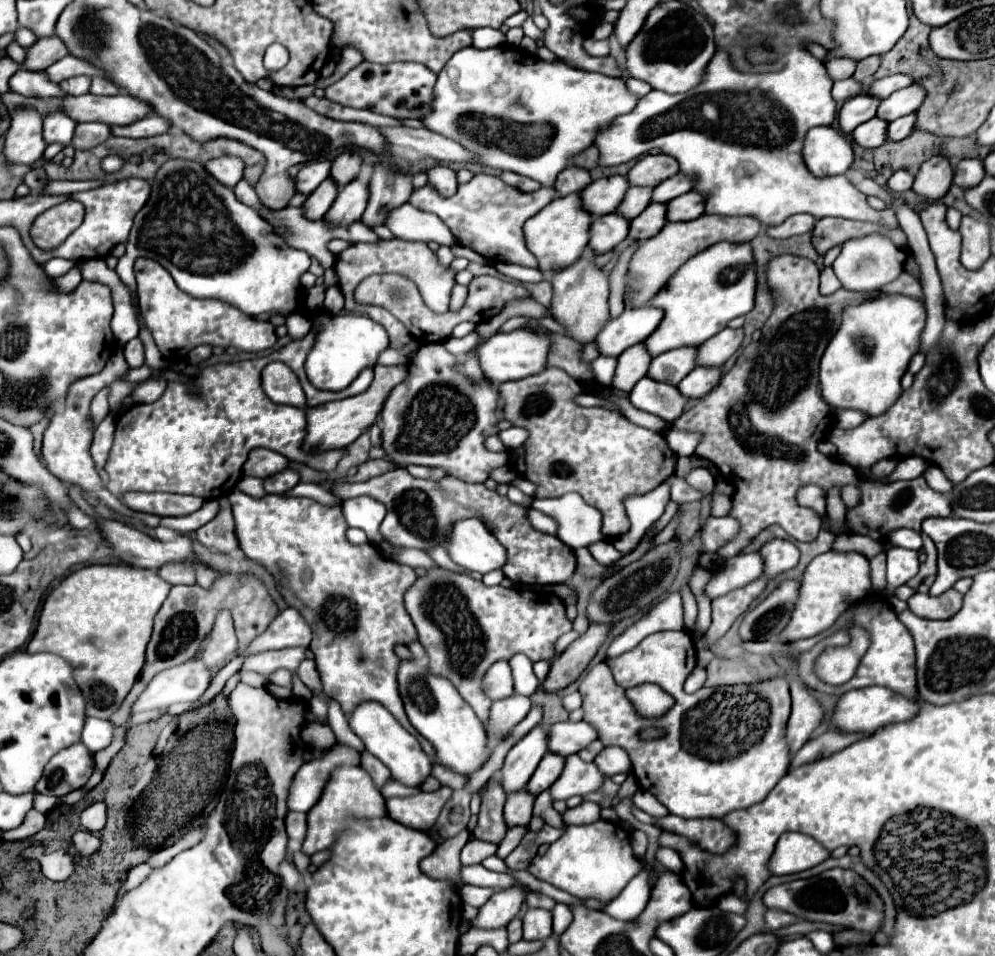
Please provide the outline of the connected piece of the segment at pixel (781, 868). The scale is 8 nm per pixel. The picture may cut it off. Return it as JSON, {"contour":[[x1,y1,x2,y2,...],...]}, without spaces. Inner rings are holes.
{"contour":[[802,832,782,834,774,854,768,860,770,874,796,874,808,870,830,856,826,848,822,848,814,838]]}

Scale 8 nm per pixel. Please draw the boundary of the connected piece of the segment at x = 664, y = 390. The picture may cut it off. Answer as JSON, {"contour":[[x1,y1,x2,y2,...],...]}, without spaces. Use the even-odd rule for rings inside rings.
{"contour":[[642,378,632,388,630,402,638,410,656,414,656,416,664,418,666,422,674,422,682,414,688,400,682,398,682,394,678,394,676,386,654,382,650,378]]}

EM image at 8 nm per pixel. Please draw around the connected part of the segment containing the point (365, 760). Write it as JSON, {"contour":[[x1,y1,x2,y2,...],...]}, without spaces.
{"contour":[[360,752,360,766,372,776,372,780,376,782,376,786,380,788,388,778,390,778,390,770,388,766,384,766,378,758,374,758,370,752]]}

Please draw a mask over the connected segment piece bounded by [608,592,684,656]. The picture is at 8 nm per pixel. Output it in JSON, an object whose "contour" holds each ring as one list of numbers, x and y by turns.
{"contour":[[678,592,668,594,668,598,652,606,648,614,644,614,638,622,634,622,620,636,616,636,608,646,608,656,620,656,638,646,646,636,662,630,684,630,682,600]]}

